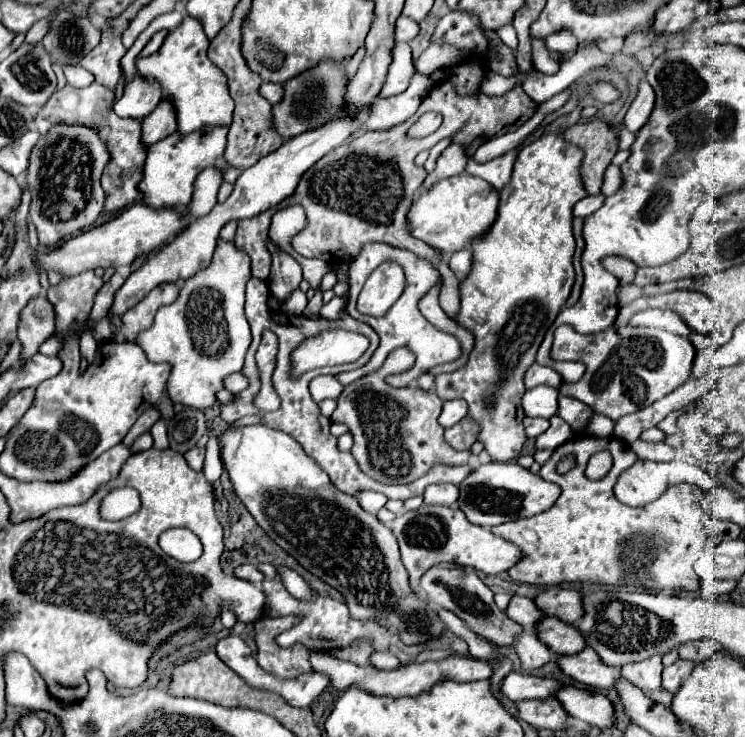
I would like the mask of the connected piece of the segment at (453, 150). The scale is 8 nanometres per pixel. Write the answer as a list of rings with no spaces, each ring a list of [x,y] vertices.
[[[452,142],[452,144],[438,156],[438,160],[436,160],[436,170],[434,170],[432,174],[428,174],[428,178],[424,180],[422,188],[428,190],[428,188],[430,188],[432,184],[436,184],[438,180],[464,172],[464,166],[466,166],[466,152],[462,150],[460,144]]]

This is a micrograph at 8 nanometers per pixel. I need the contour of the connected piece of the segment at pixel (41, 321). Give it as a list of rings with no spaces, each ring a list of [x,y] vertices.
[[[40,294],[32,298],[20,314],[20,322],[18,322],[18,340],[22,344],[20,364],[24,364],[30,356],[34,356],[38,352],[38,346],[54,332],[56,332],[54,308],[48,302],[48,298]]]

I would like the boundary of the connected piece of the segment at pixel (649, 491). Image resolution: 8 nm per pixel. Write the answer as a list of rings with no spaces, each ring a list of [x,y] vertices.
[[[638,458],[628,470],[624,470],[614,486],[614,494],[618,496],[620,502],[624,502],[626,506],[644,506],[652,500],[656,500],[668,486],[672,484],[680,484],[680,482],[686,482],[686,484],[694,484],[698,486],[700,490],[708,492],[714,488],[714,480],[700,468],[696,466],[690,466],[682,460],[672,460],[672,462],[654,462],[654,460],[644,460],[644,458]]]

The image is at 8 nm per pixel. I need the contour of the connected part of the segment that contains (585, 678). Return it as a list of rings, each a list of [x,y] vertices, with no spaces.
[[[586,646],[582,652],[572,654],[572,656],[560,656],[558,664],[564,674],[570,678],[592,686],[592,688],[614,688],[616,682],[622,678],[620,670],[616,666],[606,666],[596,650]]]

